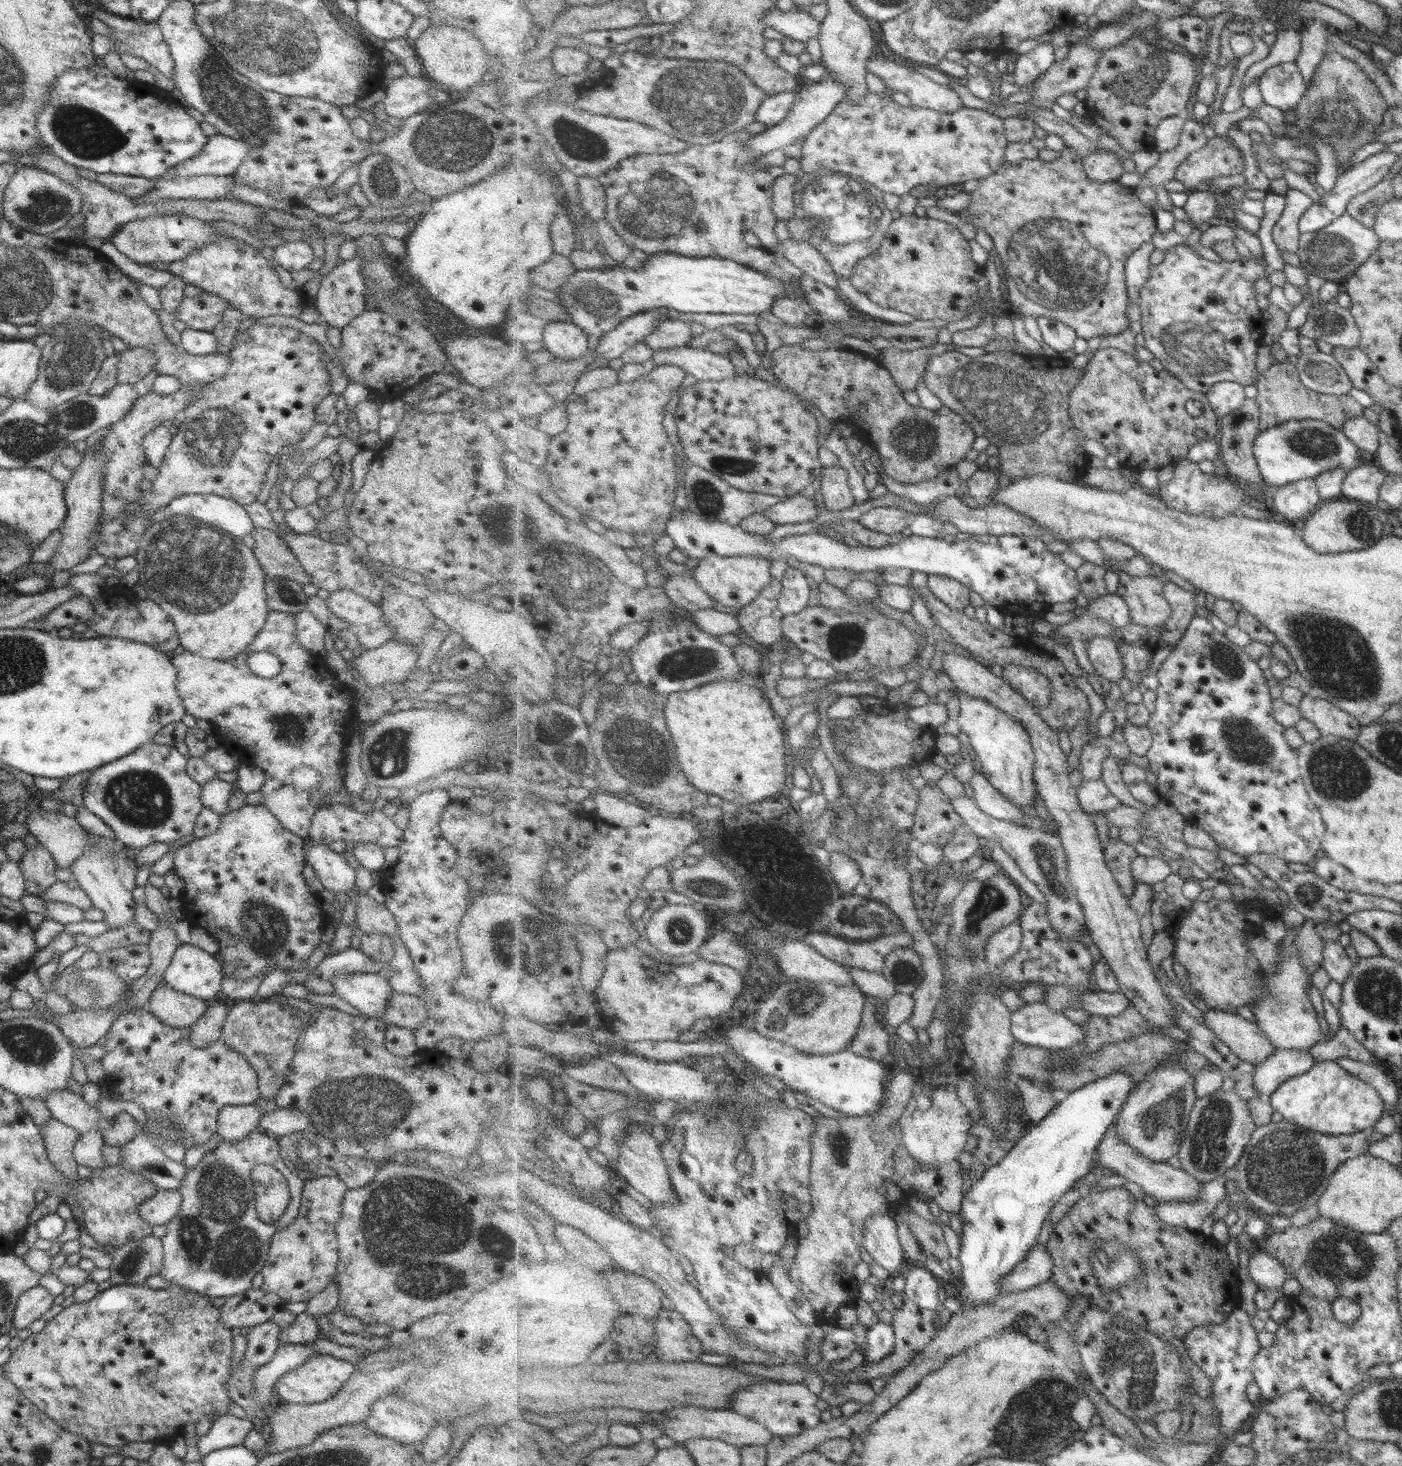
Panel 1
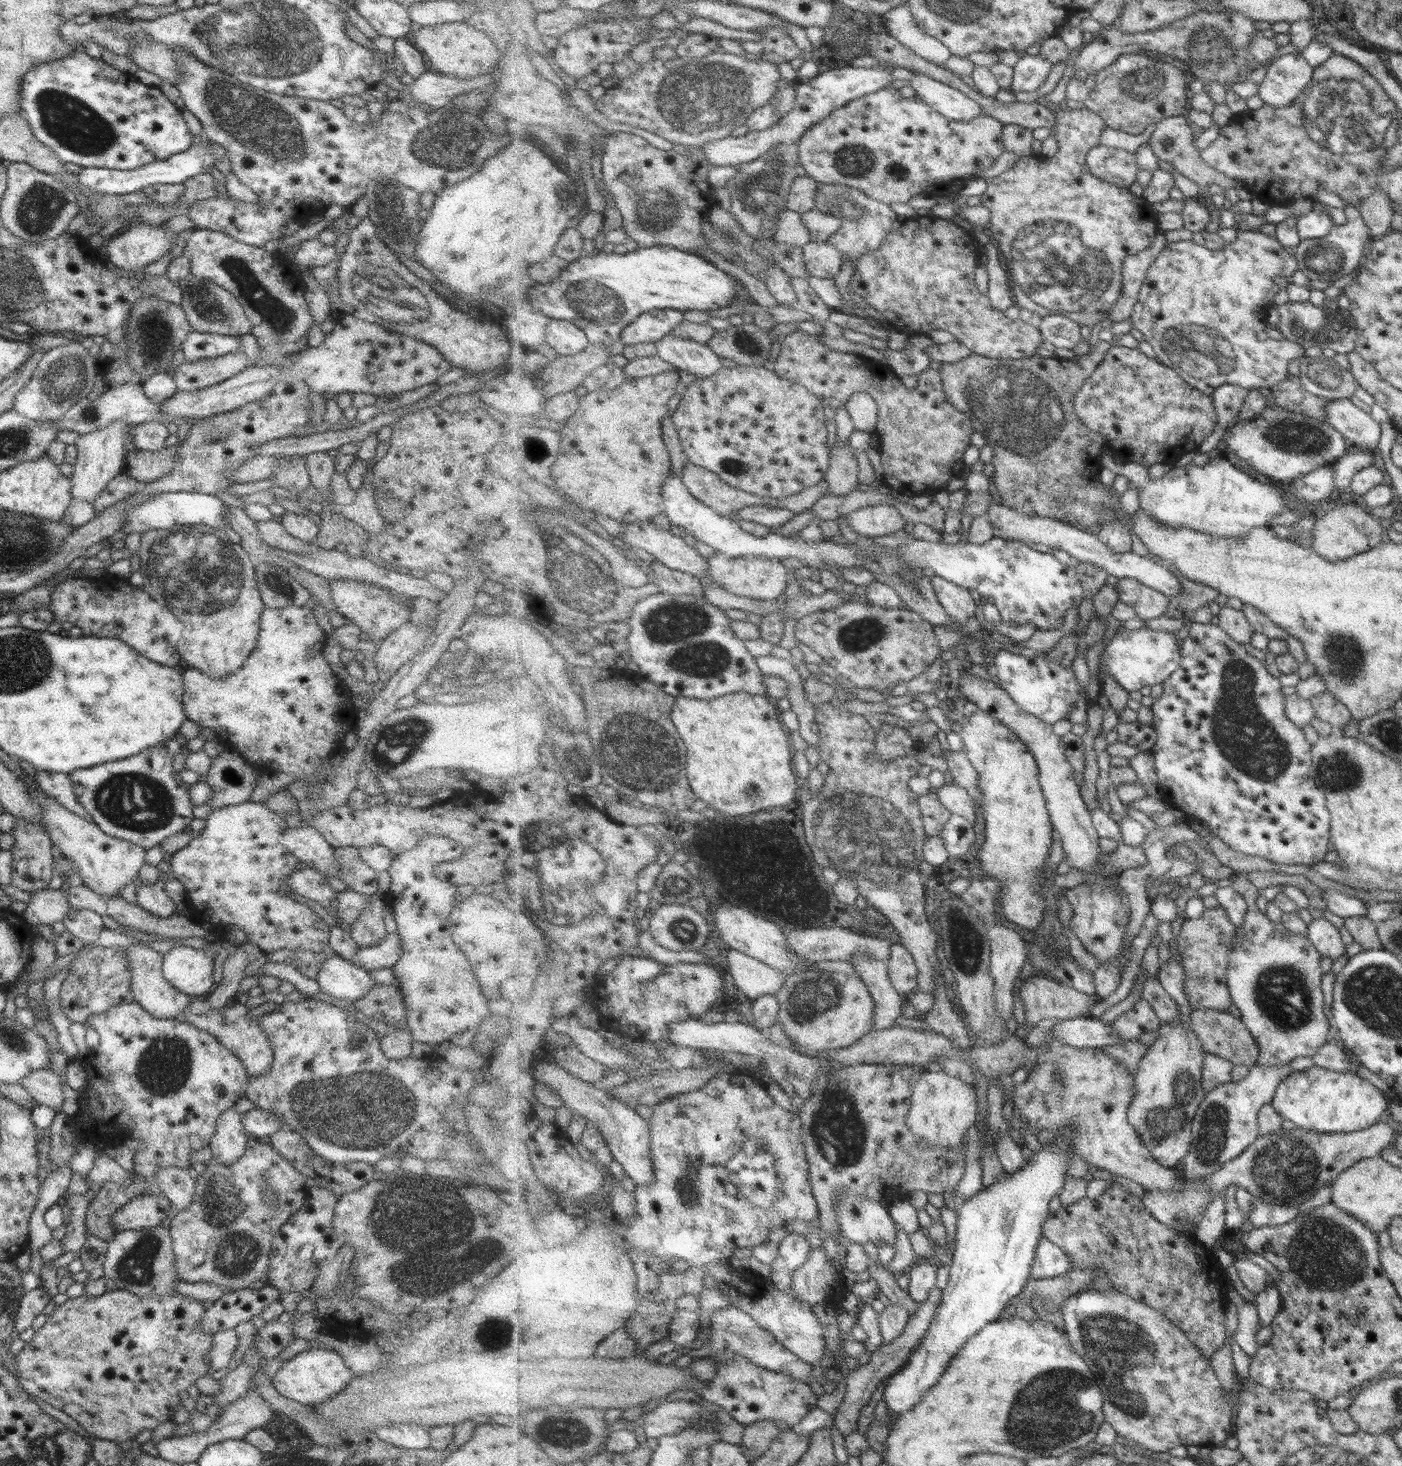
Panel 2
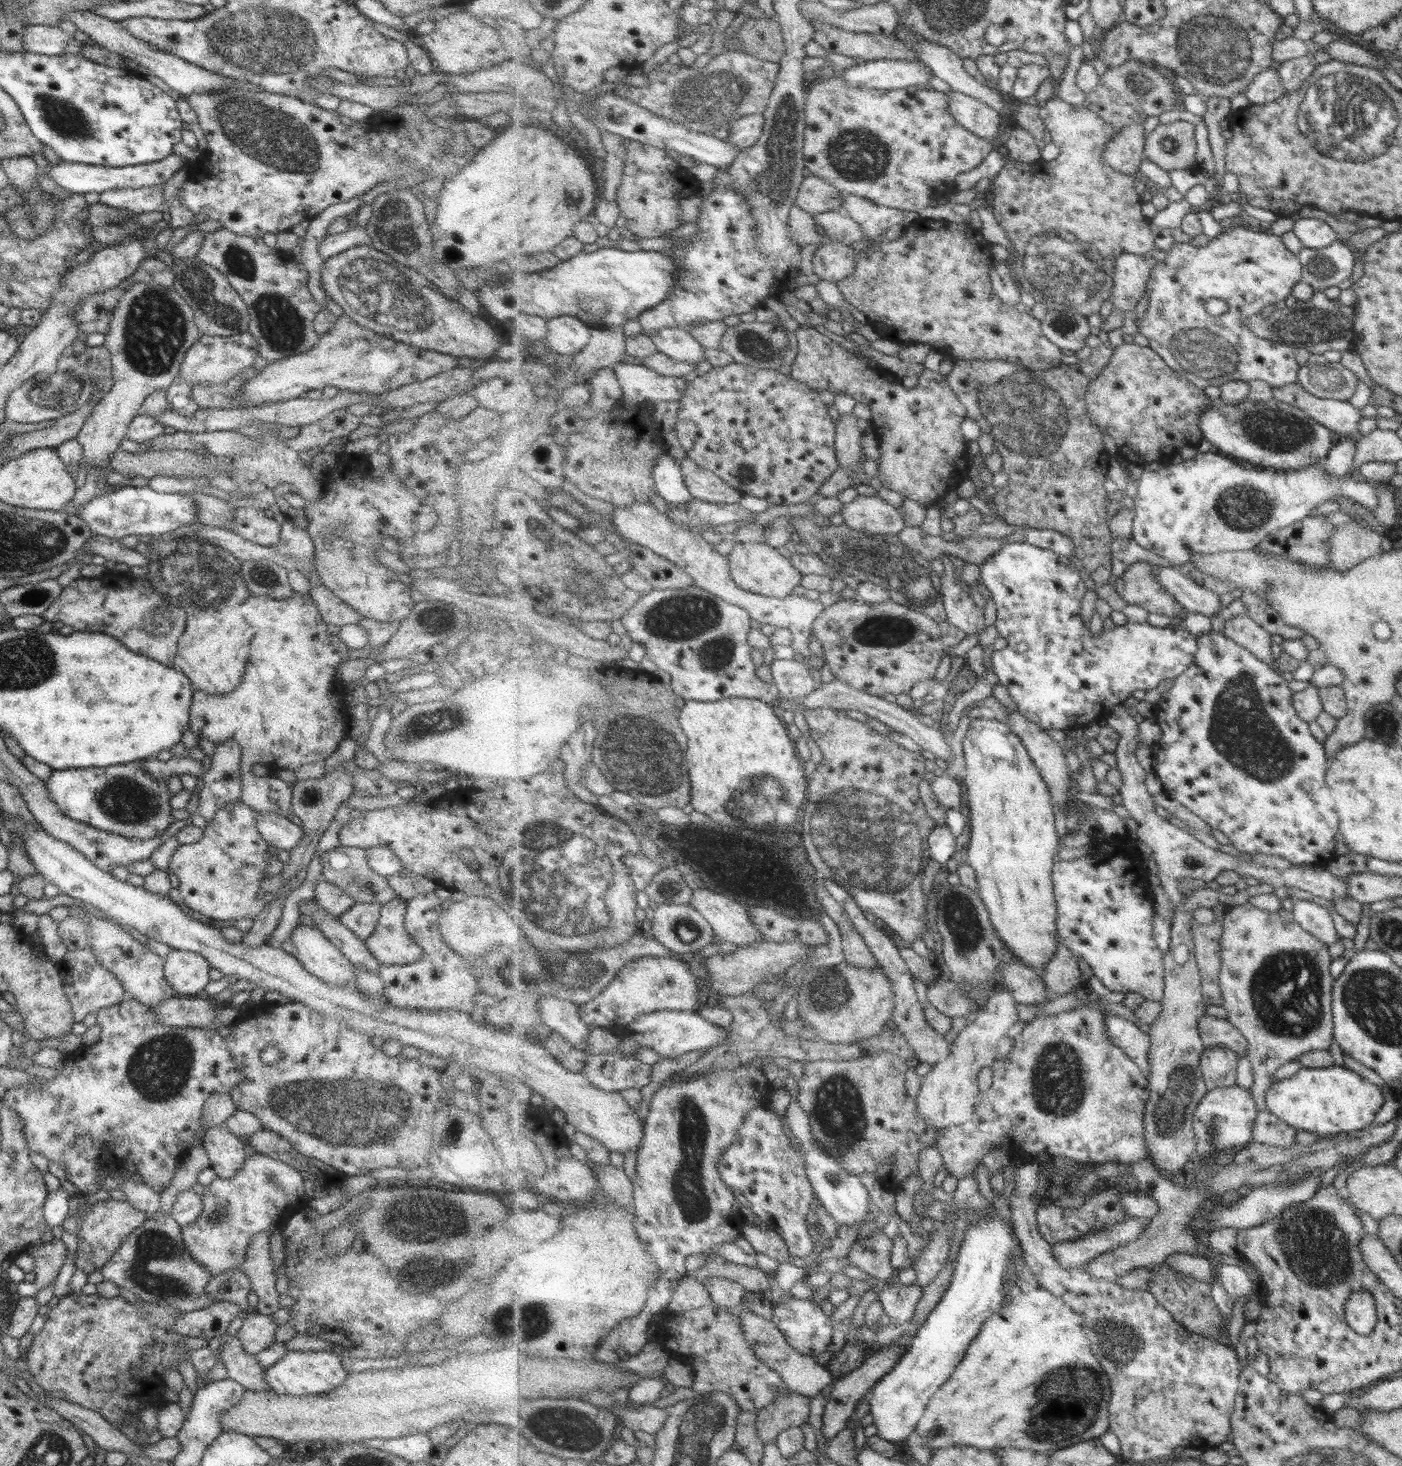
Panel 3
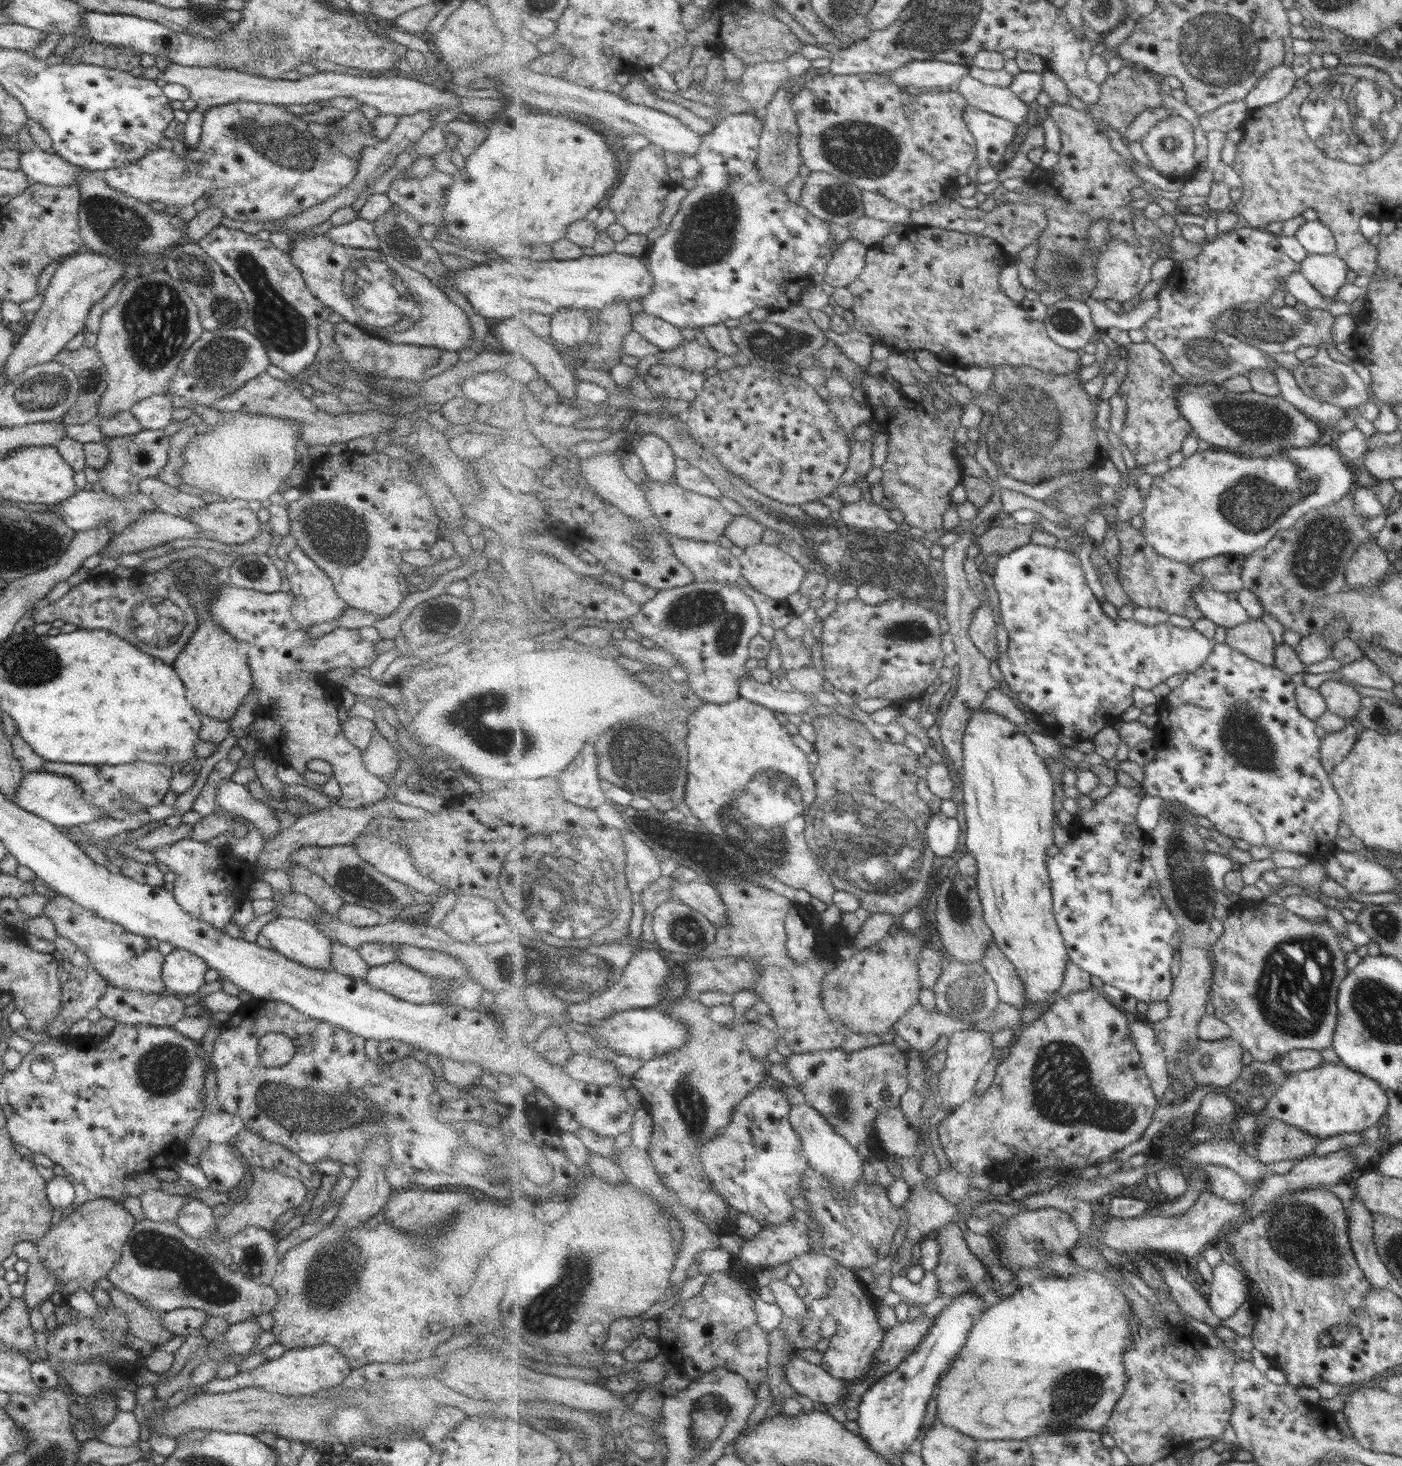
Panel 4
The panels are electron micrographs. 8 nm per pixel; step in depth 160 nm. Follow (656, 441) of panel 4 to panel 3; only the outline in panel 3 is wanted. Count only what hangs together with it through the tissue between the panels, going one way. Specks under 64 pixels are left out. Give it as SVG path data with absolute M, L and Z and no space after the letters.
M671 453L657 460L654 477L659 494L669 505L688 506L696 499L685 481L683 468Z

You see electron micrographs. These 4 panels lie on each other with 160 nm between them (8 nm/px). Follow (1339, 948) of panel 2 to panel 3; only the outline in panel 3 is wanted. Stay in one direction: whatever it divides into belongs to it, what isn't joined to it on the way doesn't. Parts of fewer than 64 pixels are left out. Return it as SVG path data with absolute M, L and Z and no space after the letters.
M1298 899L1294 902L1292 911L1304 928L1319 938L1326 946L1333 945L1341 939L1337 934L1331 914L1328 909L1316 902Z

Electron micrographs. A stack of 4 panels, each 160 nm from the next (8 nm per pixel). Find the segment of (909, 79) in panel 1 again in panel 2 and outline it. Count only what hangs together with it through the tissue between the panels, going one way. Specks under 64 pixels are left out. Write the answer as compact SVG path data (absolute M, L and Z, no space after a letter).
M915 73L909 82L922 102L926 102L933 110L948 119L972 122L985 114L984 108L976 100L972 100L962 90L940 80L922 73Z

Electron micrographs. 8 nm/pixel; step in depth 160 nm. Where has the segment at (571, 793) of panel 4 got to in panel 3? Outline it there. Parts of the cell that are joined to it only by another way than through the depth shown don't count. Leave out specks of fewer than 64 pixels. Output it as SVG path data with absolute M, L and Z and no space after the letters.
M585 715L586 720L580 730L564 746L561 758L566 763L566 778L568 786L578 795L580 800L599 805L600 797L588 788L585 783L587 768L594 763L594 748L598 738L598 728L594 726L591 715Z

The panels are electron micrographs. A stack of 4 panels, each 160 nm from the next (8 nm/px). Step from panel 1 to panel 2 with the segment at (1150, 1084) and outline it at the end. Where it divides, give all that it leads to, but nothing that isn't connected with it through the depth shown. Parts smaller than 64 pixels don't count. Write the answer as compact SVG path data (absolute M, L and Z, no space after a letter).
M1172 956L1168 962L1161 963L1160 976L1158 978L1172 996L1172 999L1182 1007L1184 1018L1182 1018L1182 1022L1163 1024L1158 1031L1159 1037L1156 1043L1151 1046L1151 1050L1147 1052L1146 1058L1142 1060L1140 1071L1134 1076L1137 1080L1137 1095L1135 1096L1135 1102L1133 1102L1130 1114L1132 1126L1138 1130L1138 1134L1140 1134L1144 1144L1151 1148L1155 1157L1164 1166L1176 1169L1181 1168L1183 1160L1191 1152L1195 1142L1195 1135L1193 1134L1195 1118L1209 1093L1203 1083L1203 1071L1205 1070L1207 1057L1210 1054L1208 1051L1205 1051L1203 1043L1199 1040L1199 1035L1195 1032L1192 1020L1194 1006L1192 1006L1190 996L1186 992L1187 970L1183 964L1183 958L1181 959L1182 962Z

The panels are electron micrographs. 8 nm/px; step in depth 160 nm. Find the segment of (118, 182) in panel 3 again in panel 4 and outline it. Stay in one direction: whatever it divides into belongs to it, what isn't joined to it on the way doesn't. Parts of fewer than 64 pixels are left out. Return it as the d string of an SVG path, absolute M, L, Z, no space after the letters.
M37 147L20 153L20 170L32 183L48 186L77 186L80 174L80 168L70 165L58 154Z

